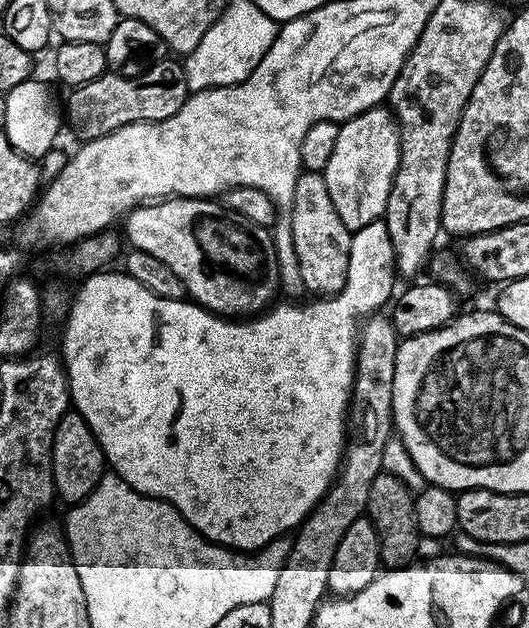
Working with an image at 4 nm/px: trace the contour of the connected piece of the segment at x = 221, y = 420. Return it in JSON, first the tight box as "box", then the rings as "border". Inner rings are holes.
{"box":[58,220,398,554],"border":[[[374,220],[352,233],[350,266],[342,291],[334,296],[312,298],[309,304],[304,305],[300,305],[300,302],[277,303],[251,318],[237,320],[218,316],[215,312],[209,312],[208,309],[187,299],[162,298],[146,290],[142,282],[130,278],[123,270],[93,272],[81,283],[84,285],[77,290],[76,296],[74,292],[71,297],[70,307],[63,321],[64,337],[61,338],[58,349],[64,370],[68,373],[71,407],[79,412],[82,419],[90,426],[107,467],[115,475],[121,476],[129,486],[141,492],[143,496],[153,496],[156,500],[168,501],[187,518],[188,523],[197,532],[201,532],[212,543],[223,544],[226,548],[239,550],[245,554],[255,553],[265,548],[270,541],[281,539],[285,534],[299,528],[336,479],[344,454],[348,406],[352,398],[352,383],[356,377],[358,329],[365,318],[379,313],[383,309],[380,307],[384,303],[387,305],[393,299],[392,283],[398,280],[394,271],[395,262],[394,246],[390,242],[390,234],[386,230],[384,221]]]}

